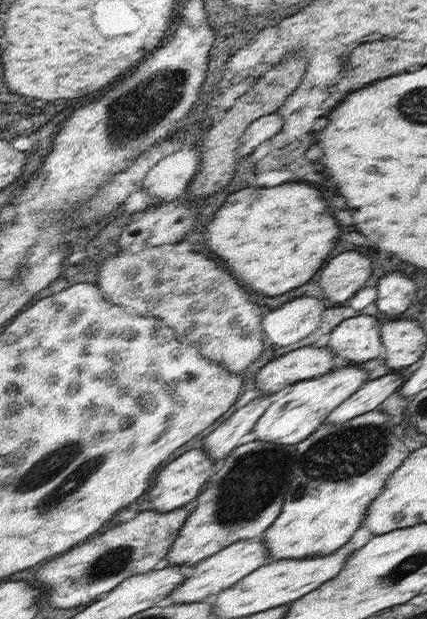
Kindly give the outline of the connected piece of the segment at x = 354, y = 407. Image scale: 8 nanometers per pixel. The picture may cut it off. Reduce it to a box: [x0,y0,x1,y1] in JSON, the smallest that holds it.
[324,371,404,423]

